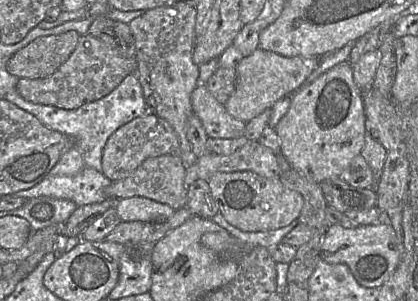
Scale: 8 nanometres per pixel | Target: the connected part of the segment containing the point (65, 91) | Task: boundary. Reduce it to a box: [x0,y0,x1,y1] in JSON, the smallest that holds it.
[16,36,137,110]

